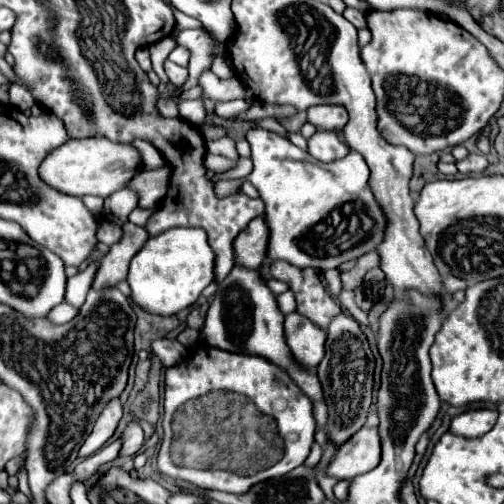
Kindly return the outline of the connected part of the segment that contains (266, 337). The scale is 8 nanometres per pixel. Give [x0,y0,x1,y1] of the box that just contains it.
[201,266,323,402]

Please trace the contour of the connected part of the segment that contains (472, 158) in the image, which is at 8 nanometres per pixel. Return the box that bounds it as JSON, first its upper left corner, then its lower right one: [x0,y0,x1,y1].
[457,154,489,174]

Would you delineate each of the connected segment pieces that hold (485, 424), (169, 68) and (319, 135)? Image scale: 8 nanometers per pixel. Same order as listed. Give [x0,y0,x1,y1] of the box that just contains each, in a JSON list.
[[451,410,497,438],[165,60,187,88],[309,130,347,162]]

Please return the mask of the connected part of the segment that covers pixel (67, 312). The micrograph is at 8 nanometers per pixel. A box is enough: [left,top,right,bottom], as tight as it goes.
[47,301,79,325]

